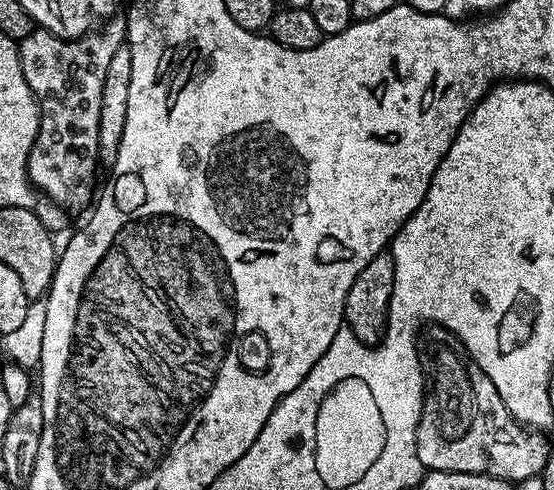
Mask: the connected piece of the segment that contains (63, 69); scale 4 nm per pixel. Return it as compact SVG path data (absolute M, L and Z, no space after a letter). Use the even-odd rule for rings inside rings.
M110 17L78 39L61 39L50 31L35 29L26 39L20 40L17 48L23 77L27 77L27 85L41 109L39 133L27 161L29 182L66 213L84 212L94 202L103 77L107 77L107 65L111 65L115 49L126 43L124 18Z

